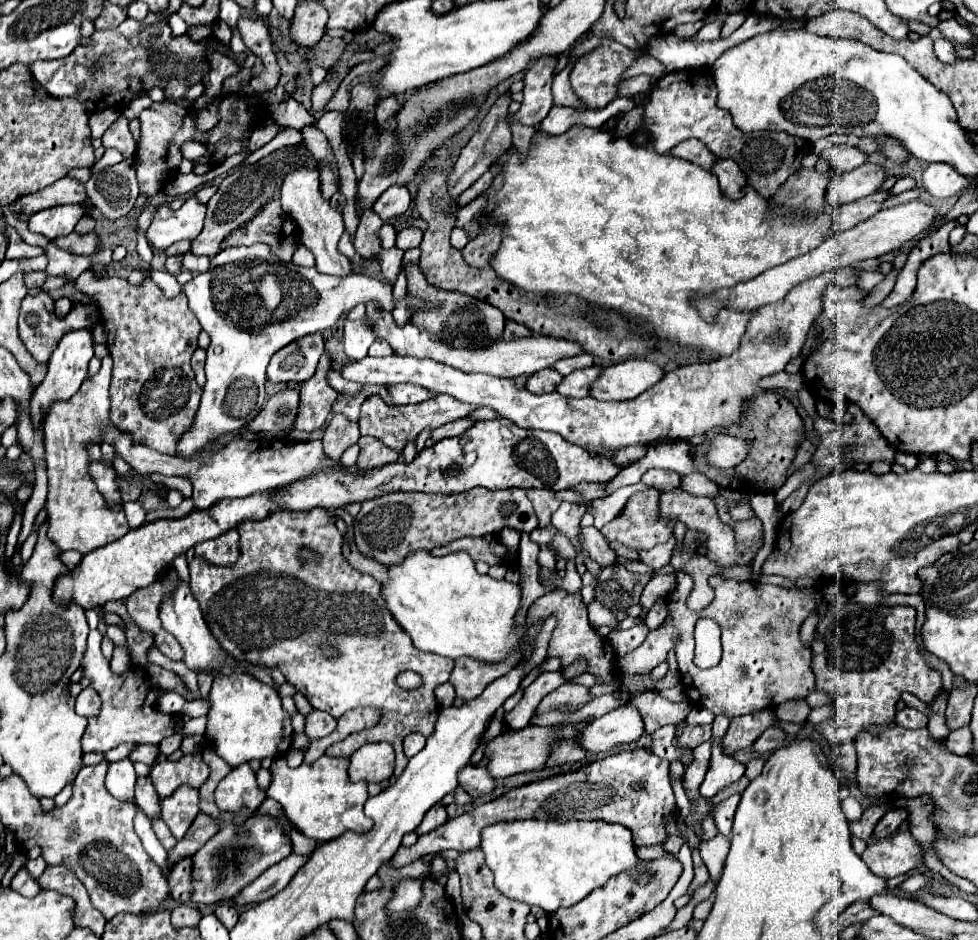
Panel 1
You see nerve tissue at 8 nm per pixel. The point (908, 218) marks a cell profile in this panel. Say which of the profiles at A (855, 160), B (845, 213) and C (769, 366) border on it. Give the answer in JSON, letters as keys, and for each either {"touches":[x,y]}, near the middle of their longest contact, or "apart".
{"A":"apart","B":{"touches":[858,222]},"C":{"touches":[802,282]}}

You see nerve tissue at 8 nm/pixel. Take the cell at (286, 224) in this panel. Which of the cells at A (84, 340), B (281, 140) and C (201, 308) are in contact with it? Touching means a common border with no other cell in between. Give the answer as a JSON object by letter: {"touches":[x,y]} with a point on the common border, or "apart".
{"A":"apart","B":"apart","C":{"touches":[259,243]}}

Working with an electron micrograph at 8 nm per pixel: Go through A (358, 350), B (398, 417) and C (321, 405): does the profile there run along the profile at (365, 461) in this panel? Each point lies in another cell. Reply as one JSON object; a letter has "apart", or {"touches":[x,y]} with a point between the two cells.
{"A":"apart","B":{"touches":[381,442]},"C":"apart"}

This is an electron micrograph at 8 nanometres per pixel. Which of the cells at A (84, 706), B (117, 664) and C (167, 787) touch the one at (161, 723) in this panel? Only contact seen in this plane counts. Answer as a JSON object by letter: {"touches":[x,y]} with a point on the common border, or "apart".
{"A":{"touches":[100,701]},"B":{"touches":[114,672]},"C":"apart"}

